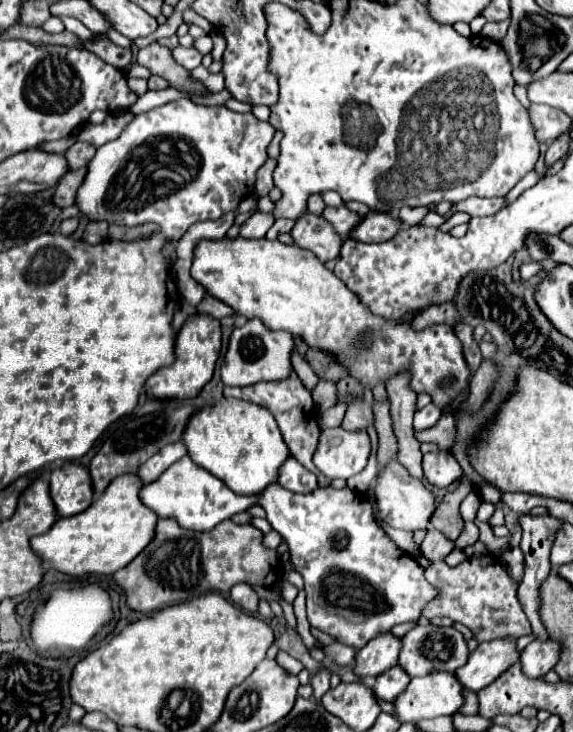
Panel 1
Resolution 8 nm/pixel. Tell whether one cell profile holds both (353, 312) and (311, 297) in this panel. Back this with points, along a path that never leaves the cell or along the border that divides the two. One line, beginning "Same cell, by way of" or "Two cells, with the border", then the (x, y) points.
Same cell, by way of (332, 304)

